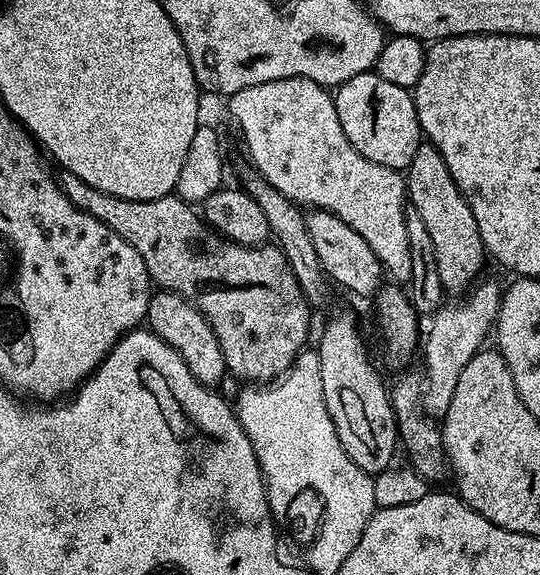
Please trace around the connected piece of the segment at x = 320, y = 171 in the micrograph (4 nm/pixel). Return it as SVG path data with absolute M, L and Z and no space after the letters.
M291 76L274 82L262 82L258 86L250 86L246 90L238 90L234 95L227 97L226 104L228 104L228 112L232 115L237 130L240 131L240 140L244 143L244 152L248 155L249 162L256 167L253 168L255 175L262 177L266 182L270 182L270 186L274 186L274 190L278 190L278 194L282 194L287 200L294 201L295 204L301 206L309 204L307 206L309 209L329 212L338 218L342 218L342 222L346 222L346 226L350 226L350 230L362 234L362 239L369 244L370 250L374 250L387 279L389 276L392 279L389 281L396 286L407 285L410 278L410 238L406 235L405 177L397 169L390 166L378 166L378 162L370 162L370 158L362 158L362 154L358 154L358 150L354 150L354 146L350 146L350 138L346 138L346 134L343 132L342 122L338 122L338 110L333 93L310 78Z

